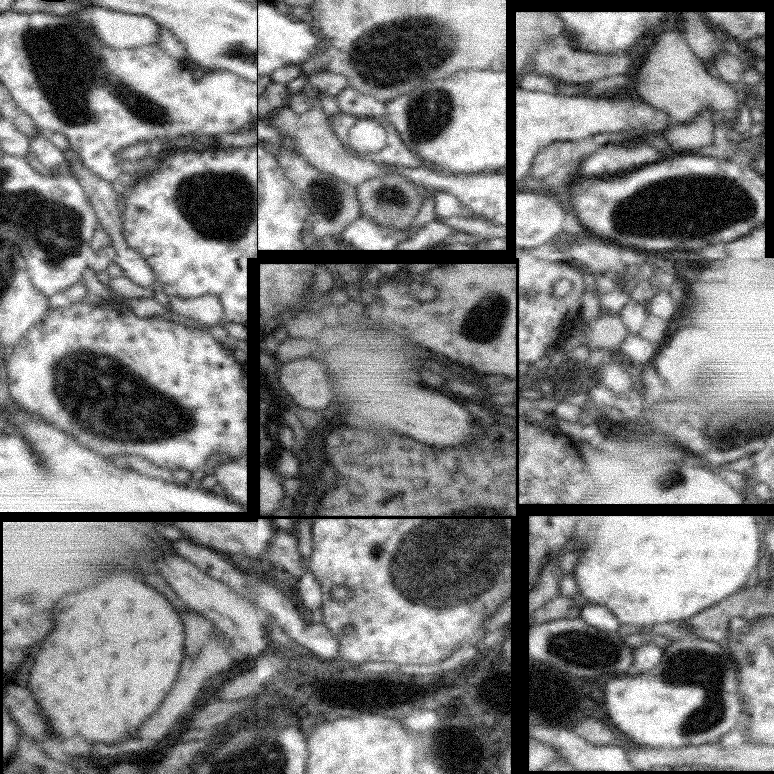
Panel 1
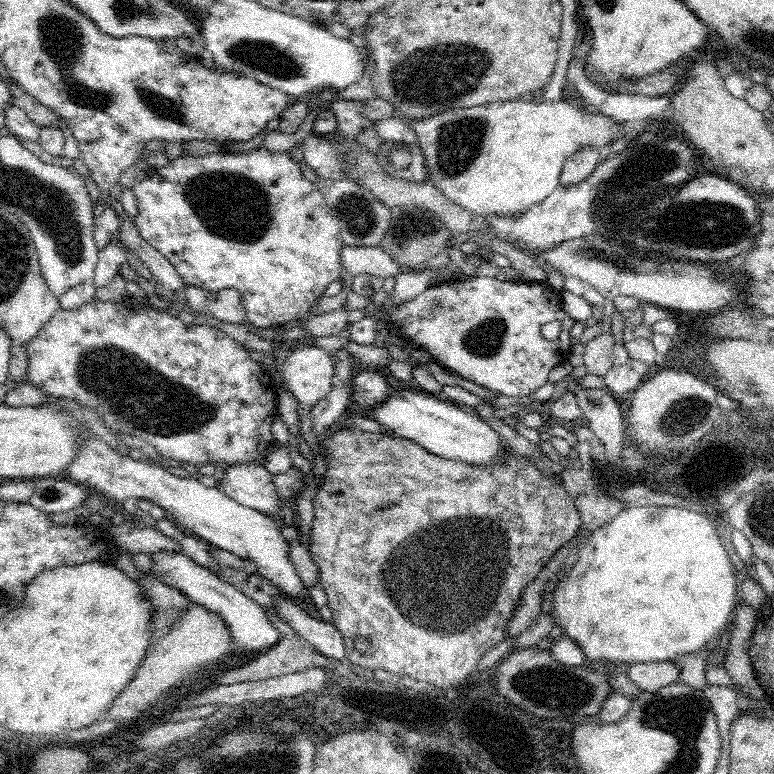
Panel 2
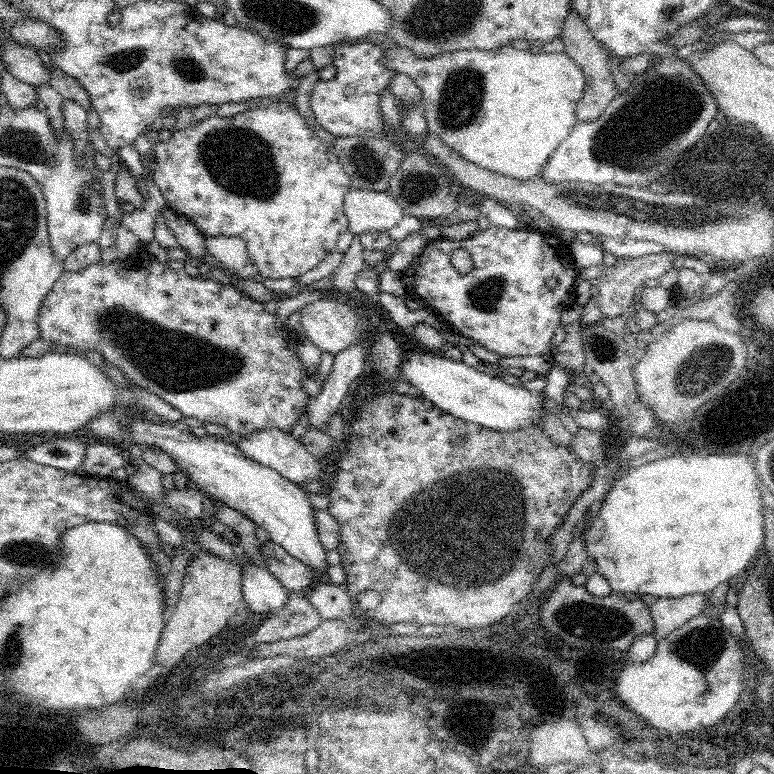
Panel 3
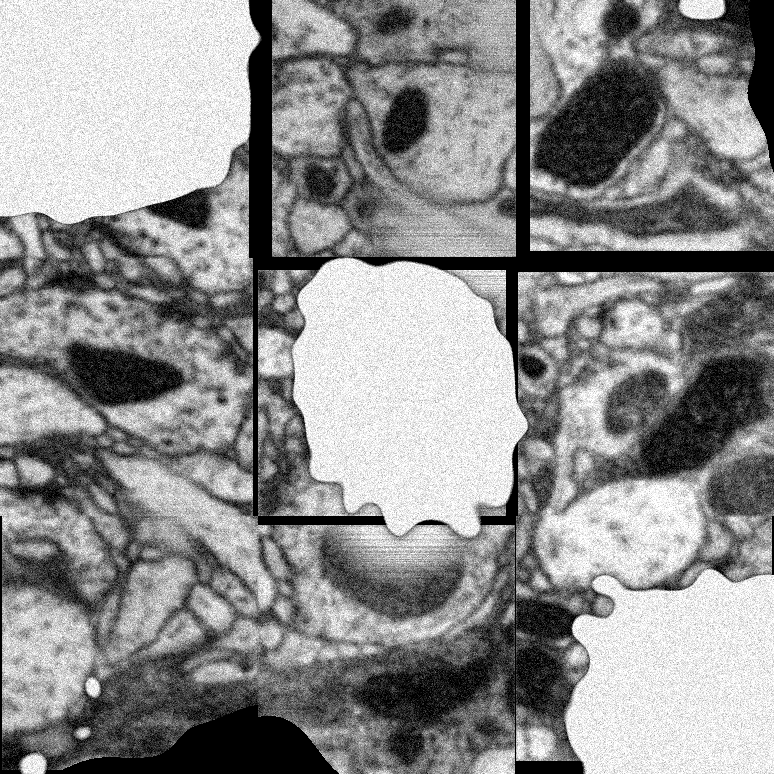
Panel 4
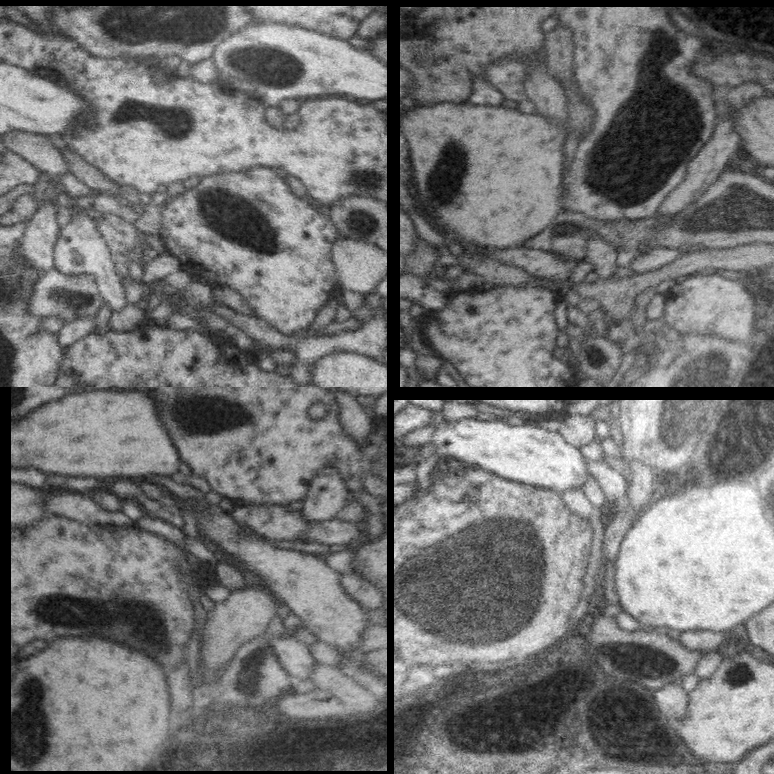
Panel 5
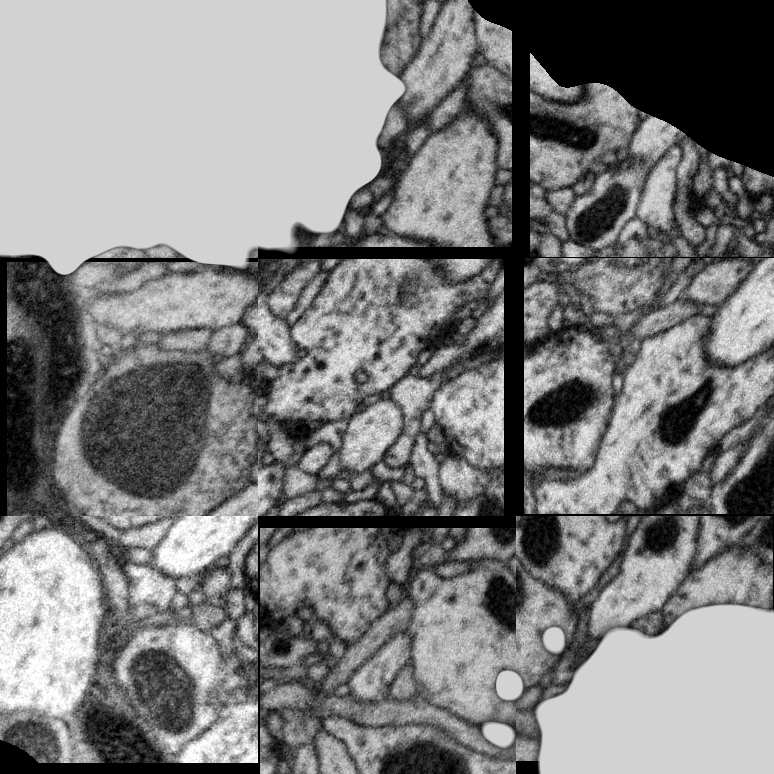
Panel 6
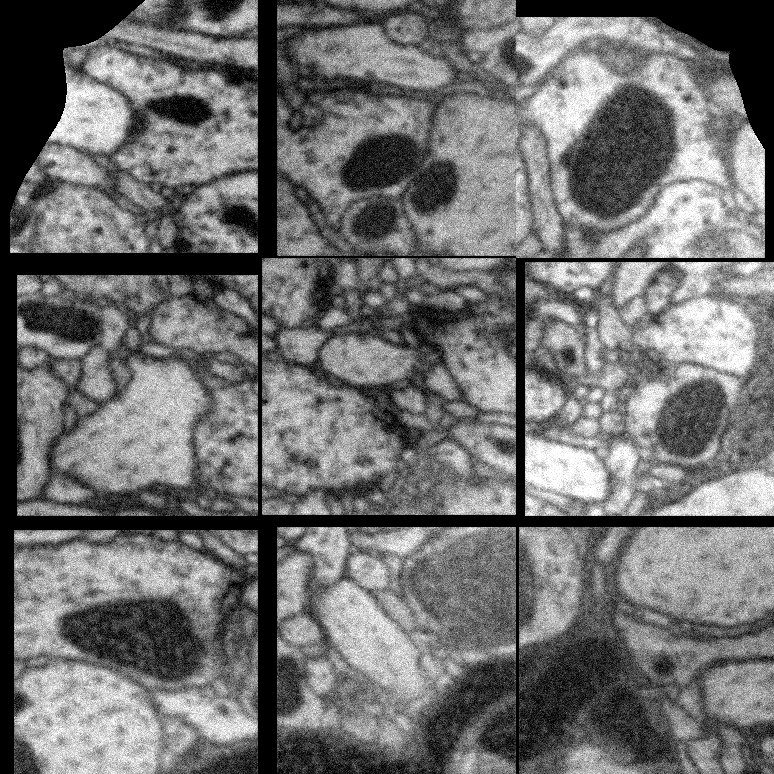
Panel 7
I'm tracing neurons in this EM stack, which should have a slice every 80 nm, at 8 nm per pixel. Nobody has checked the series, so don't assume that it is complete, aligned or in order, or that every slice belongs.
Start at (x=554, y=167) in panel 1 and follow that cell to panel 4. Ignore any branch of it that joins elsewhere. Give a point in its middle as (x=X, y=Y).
(x=543, y=88)

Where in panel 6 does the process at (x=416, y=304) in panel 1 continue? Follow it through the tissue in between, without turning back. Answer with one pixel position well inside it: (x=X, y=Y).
(x=339, y=567)

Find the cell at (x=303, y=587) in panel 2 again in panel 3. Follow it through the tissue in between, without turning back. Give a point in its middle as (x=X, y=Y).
(x=268, y=499)

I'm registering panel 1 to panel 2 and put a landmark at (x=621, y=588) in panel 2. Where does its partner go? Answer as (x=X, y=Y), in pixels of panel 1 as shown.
(x=652, y=554)

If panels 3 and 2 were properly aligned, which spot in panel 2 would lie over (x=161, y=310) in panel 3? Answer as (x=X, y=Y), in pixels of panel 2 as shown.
(x=153, y=357)

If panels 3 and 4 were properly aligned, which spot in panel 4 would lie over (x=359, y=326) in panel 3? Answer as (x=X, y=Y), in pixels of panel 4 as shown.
(x=283, y=352)

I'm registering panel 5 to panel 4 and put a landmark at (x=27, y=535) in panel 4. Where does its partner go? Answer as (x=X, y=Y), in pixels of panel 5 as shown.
(x=99, y=576)

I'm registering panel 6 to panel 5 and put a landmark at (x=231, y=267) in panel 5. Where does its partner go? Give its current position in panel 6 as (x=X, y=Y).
(x=536, y=367)

